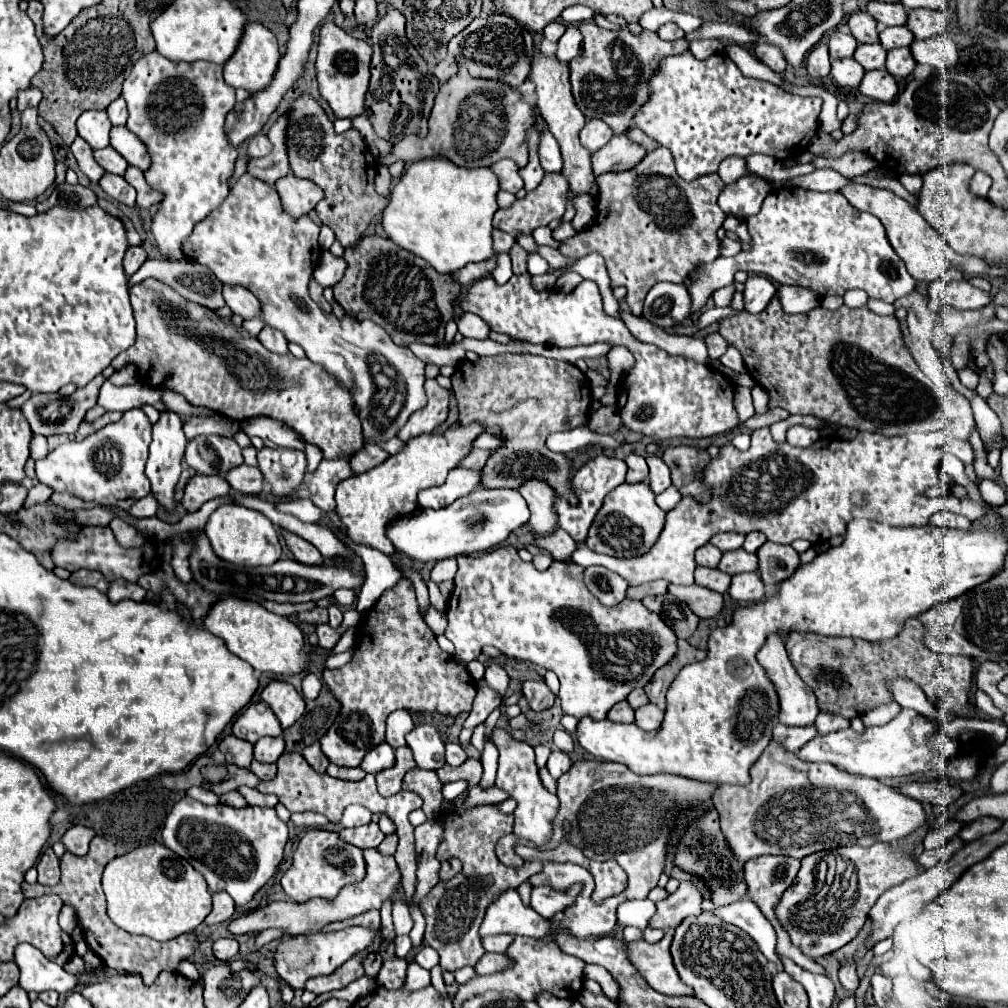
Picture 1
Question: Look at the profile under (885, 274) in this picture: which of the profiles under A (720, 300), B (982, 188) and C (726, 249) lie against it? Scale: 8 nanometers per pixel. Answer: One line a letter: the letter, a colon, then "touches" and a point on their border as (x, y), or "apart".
A: touches (721, 288)
B: apart
C: touches (732, 255)

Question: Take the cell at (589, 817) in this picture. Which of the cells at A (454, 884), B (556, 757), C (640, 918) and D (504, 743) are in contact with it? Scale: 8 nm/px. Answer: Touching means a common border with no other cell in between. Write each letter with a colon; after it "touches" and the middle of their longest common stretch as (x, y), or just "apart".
A: touches (579, 847)
B: touches (565, 772)
C: touches (623, 902)
D: touches (557, 811)

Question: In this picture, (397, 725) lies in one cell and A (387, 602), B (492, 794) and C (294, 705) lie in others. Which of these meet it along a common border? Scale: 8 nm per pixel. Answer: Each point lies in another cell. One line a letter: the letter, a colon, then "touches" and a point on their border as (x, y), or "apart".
A: touches (387, 718)
B: apart
C: apart

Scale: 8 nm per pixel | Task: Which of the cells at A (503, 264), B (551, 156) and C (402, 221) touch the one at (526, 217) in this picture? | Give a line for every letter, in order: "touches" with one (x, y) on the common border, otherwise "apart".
A: apart
B: touches (552, 172)
C: touches (492, 219)

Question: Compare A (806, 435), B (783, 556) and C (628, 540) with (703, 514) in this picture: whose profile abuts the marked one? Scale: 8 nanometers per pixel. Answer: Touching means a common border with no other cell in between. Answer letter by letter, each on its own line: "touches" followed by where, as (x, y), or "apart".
A: touches (801, 446)
B: touches (778, 543)
C: touches (634, 555)

